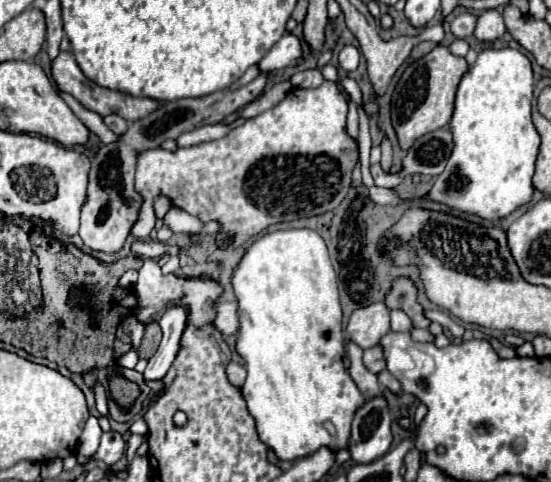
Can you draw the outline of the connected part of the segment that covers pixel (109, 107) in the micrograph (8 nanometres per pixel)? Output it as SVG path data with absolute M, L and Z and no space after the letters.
M59 52L59 56L55 60L51 60L51 76L57 84L57 88L61 92L71 94L81 106L85 106L87 110L97 112L99 116L107 116L107 114L119 114L121 118L125 118L127 122L135 122L145 118L147 114L151 114L159 104L151 98L135 98L117 90L109 90L109 88L101 88L97 84L93 84L89 78L85 78L85 74L81 72L81 68L75 62L75 56L71 52Z

